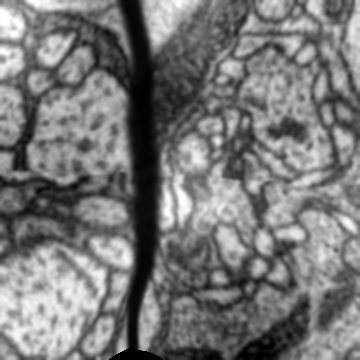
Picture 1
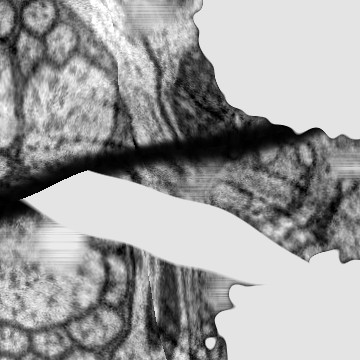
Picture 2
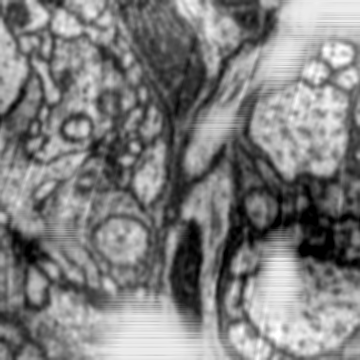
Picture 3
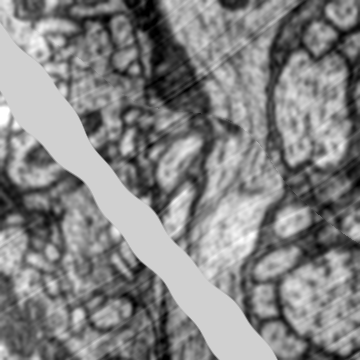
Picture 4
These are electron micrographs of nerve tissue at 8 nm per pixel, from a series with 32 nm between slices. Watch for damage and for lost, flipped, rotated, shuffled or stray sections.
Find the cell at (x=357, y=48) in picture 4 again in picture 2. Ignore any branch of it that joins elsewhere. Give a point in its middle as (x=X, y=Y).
(x=28, y=49)

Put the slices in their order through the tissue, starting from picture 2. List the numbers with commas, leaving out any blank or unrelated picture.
2, 3, 1, 4

